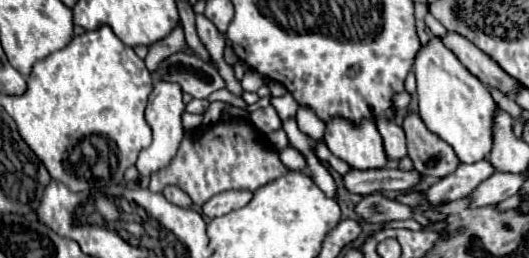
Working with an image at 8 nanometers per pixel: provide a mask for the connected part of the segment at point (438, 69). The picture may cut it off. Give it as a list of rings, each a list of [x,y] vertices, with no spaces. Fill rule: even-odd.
[[[433,36],[431,42],[417,52],[415,76],[419,114],[425,126],[445,140],[463,164],[473,164],[489,156],[493,146],[493,120],[497,114],[497,104],[487,86],[473,76],[437,36]]]

